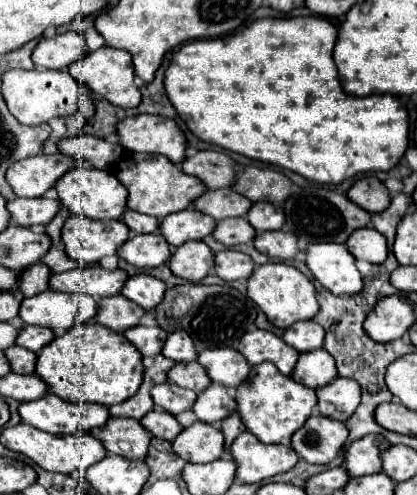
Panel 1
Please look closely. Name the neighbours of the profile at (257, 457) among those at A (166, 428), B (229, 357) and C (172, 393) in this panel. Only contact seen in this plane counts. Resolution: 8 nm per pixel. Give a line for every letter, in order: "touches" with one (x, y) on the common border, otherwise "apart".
A: apart
B: apart
C: apart

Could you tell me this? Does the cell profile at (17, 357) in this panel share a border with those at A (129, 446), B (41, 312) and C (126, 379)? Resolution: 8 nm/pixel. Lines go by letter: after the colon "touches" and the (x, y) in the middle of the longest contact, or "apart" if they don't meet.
A: apart
B: apart
C: touches (34, 363)

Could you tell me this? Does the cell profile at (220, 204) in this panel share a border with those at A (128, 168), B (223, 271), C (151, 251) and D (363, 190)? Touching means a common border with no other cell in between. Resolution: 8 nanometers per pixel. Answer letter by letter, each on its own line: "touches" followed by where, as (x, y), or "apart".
A: touches (197, 198)
B: apart
C: apart
D: apart

